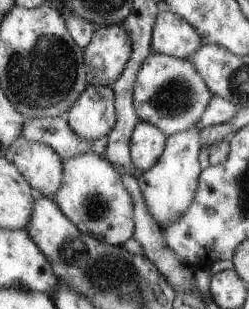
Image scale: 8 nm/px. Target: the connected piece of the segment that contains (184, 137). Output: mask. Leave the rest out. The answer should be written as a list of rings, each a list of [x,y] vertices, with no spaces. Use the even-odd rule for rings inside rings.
[[[195,126],[190,127],[172,136],[167,136],[163,153],[157,163],[152,165],[151,169],[139,173],[137,178],[144,203],[160,228],[161,224],[176,222],[190,208],[195,192],[198,190],[198,177],[202,172],[199,164],[201,149],[200,130]]]

